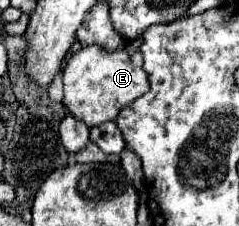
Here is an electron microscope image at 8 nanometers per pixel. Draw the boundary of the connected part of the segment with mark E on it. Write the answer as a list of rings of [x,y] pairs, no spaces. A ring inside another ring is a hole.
[[[94,45],[72,53],[72,57],[66,61],[62,69],[62,81],[64,81],[62,103],[76,119],[84,121],[88,127],[106,121],[116,121],[118,111],[126,103],[132,103],[134,99],[150,91],[148,73],[142,67],[142,55],[138,55],[138,51],[132,57],[126,51],[106,53]]]

